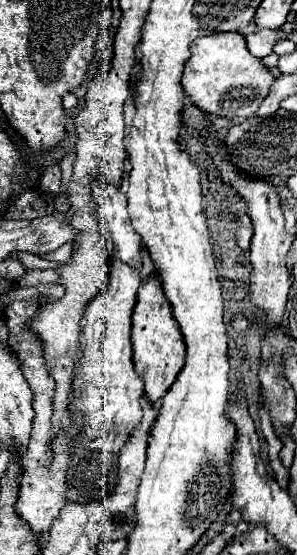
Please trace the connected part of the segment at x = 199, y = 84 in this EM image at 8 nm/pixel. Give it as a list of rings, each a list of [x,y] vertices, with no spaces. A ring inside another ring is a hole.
[[[217,32],[191,42],[191,58],[185,62],[181,80],[185,94],[197,108],[229,120],[251,118],[273,82],[275,76],[249,52],[245,36],[239,32]]]

